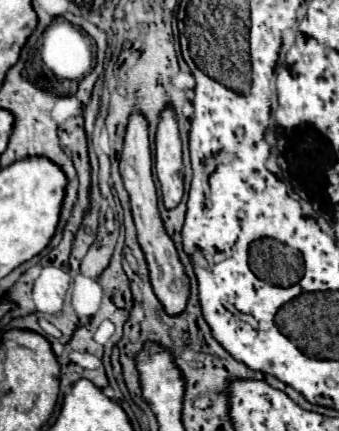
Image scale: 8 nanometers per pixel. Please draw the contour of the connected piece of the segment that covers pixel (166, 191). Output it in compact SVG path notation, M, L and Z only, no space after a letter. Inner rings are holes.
M172 108L162 112L158 124L154 166L156 176L160 180L164 206L176 208L184 194L184 174L182 174L182 144L178 134L178 122Z

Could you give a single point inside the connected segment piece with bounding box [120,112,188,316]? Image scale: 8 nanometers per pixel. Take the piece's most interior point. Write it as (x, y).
(170, 282)

